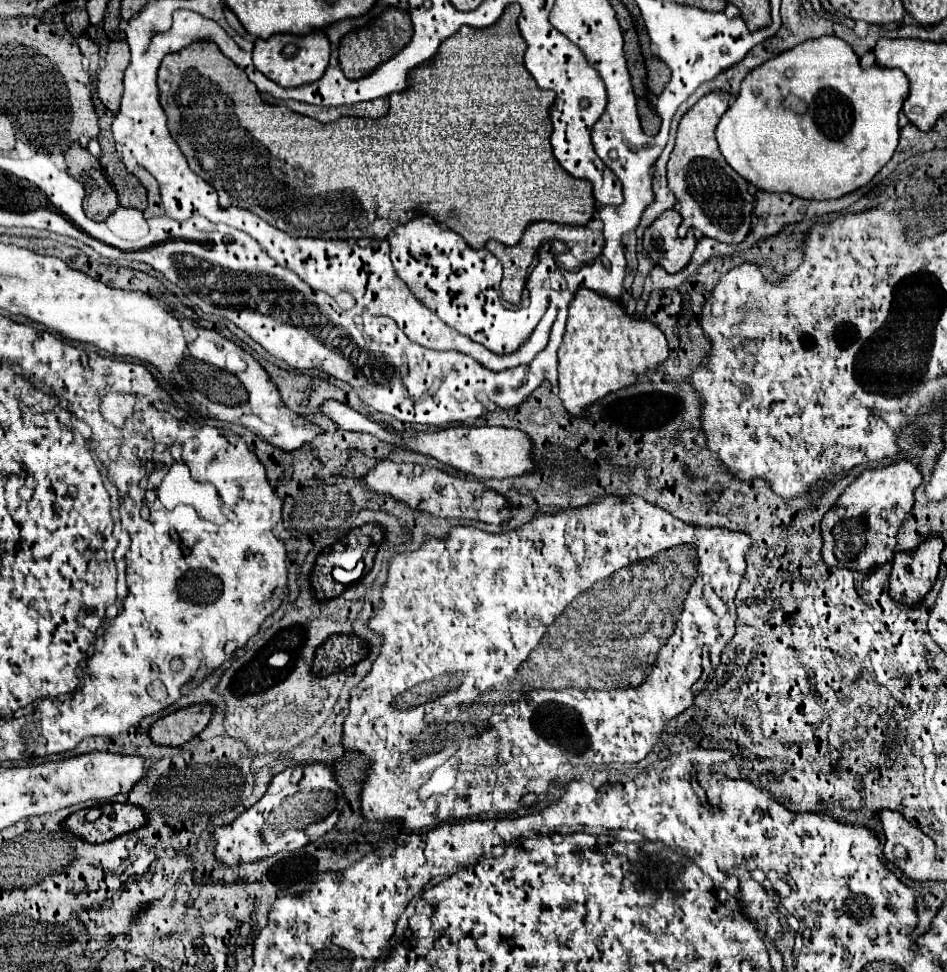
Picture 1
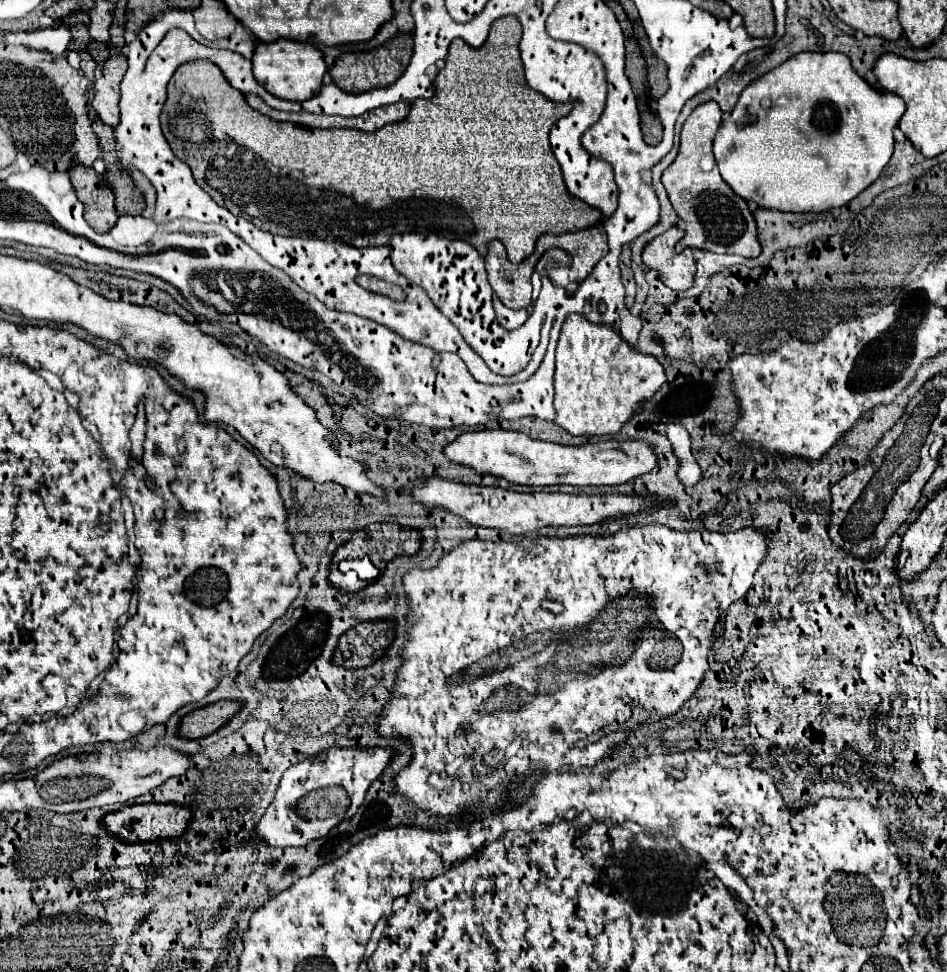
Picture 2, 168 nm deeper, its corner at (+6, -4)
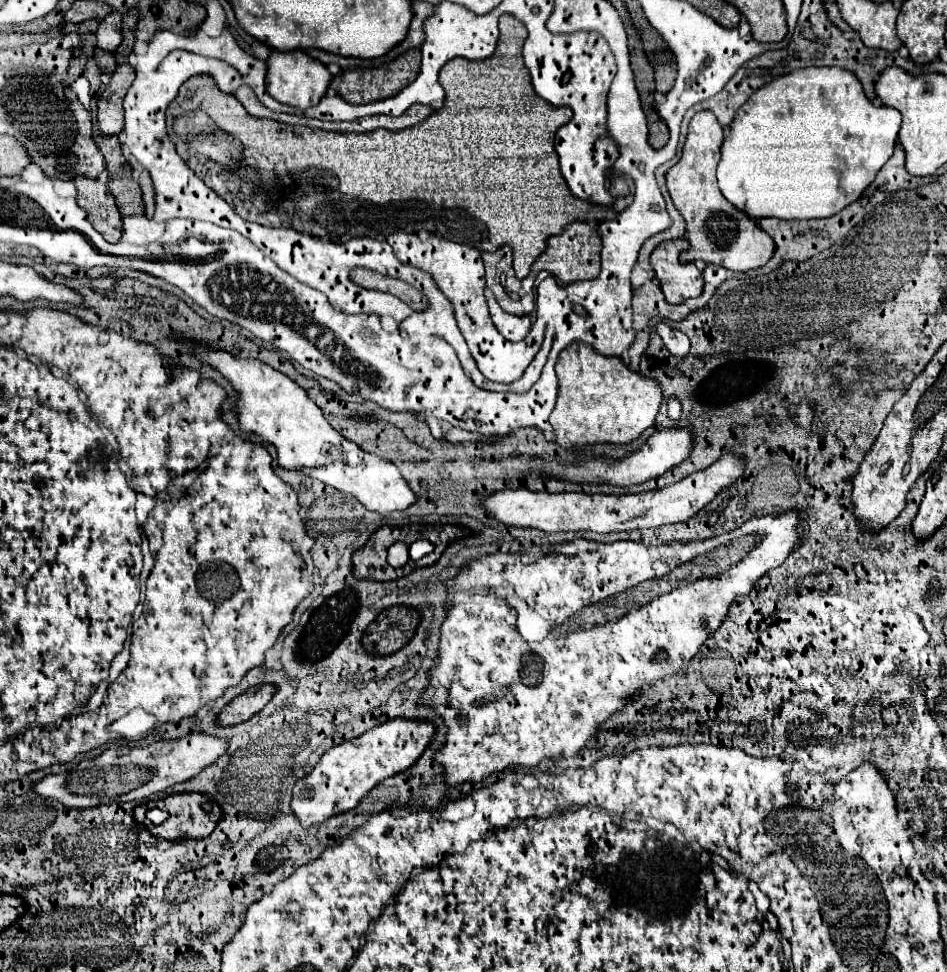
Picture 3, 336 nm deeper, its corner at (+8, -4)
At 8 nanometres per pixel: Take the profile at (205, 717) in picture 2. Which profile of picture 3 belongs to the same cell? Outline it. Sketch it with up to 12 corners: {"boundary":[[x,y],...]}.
{"boundary":[[272,685],[250,687],[218,713],[216,723],[248,721],[274,695]]}

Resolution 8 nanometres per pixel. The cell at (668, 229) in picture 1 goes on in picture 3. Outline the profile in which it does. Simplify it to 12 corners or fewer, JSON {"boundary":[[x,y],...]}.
{"boundary":[[666,241],[652,251],[668,303],[702,293],[702,273],[678,255],[688,241]]}

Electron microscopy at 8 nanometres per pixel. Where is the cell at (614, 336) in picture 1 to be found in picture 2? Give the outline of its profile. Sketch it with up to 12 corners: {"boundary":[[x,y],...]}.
{"boundary":[[574,313],[556,347],[554,423],[618,433],[664,381]]}

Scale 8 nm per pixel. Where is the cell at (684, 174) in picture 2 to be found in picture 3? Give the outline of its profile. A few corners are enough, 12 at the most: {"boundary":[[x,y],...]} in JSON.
{"boundary":[[692,117],[668,193],[690,247],[732,271],[768,263],[774,243],[718,189],[722,127]]}

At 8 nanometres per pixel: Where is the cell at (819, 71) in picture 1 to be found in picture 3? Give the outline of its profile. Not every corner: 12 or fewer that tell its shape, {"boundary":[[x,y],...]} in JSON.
{"boundary":[[854,73],[756,89],[718,185],[752,219],[854,203],[902,113]]}

